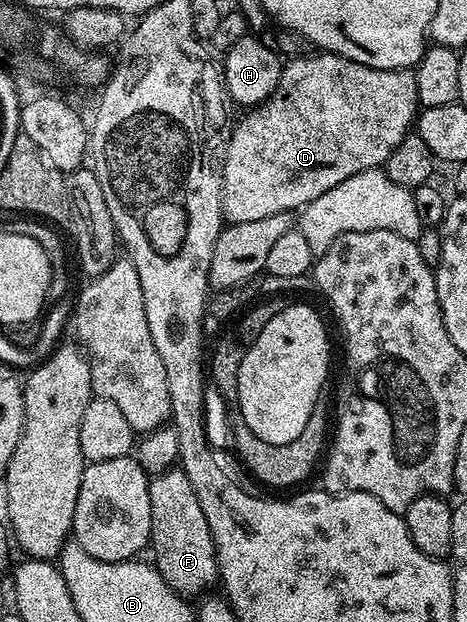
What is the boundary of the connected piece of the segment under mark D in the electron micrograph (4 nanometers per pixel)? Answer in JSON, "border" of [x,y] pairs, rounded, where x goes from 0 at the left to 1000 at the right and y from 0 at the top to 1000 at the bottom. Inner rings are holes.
{"border":[[[670,84],[664,93],[636,93],[630,100],[612,98],[602,109],[597,135],[589,148],[570,164],[544,170],[516,198],[501,201],[490,211],[490,227],[482,230],[482,251],[473,262],[478,283],[478,309],[473,310],[473,341],[493,359],[529,354],[563,354],[563,347],[589,347],[597,341],[636,341],[696,309],[734,294],[745,285],[786,272],[822,268],[824,259],[846,244],[846,238],[863,227],[867,217],[887,207],[889,191],[897,182],[893,162],[893,122],[882,111],[874,113],[805,113],[786,109],[786,103],[769,103],[760,96],[743,96],[724,87]]]}

